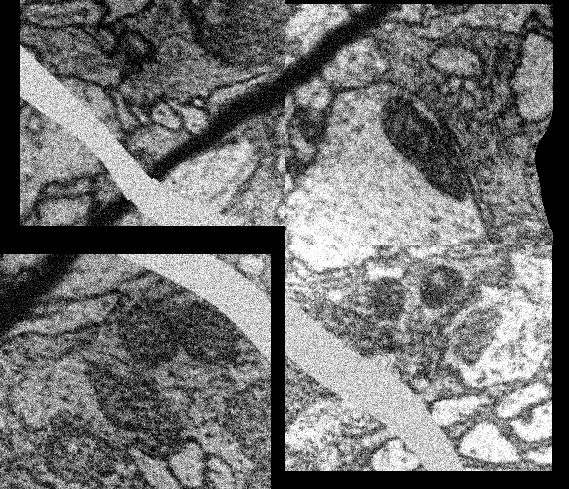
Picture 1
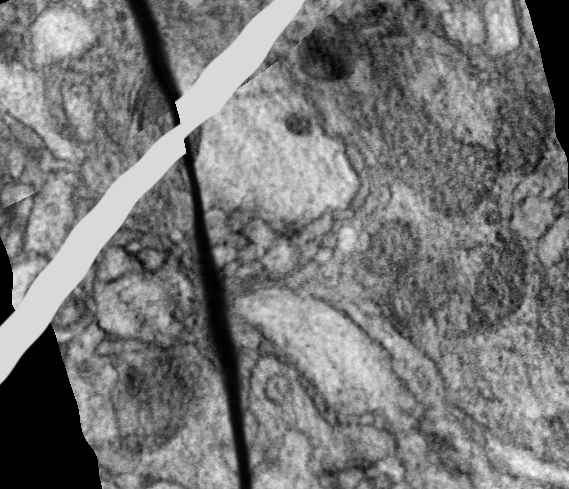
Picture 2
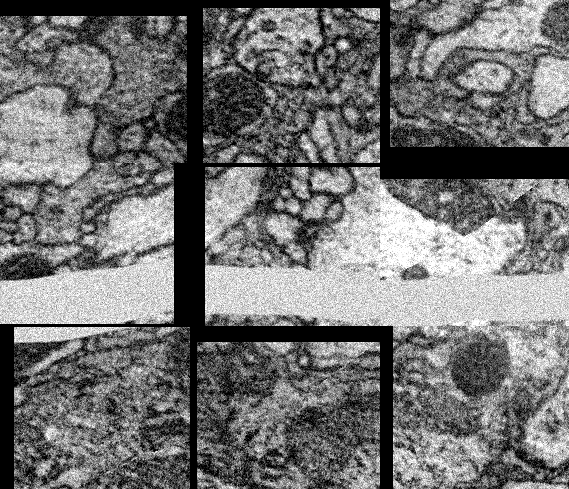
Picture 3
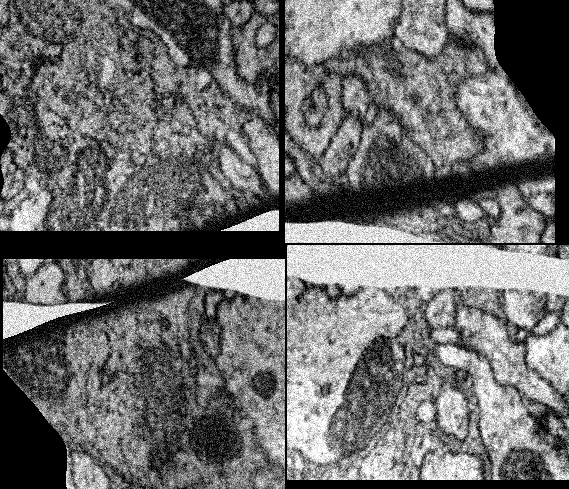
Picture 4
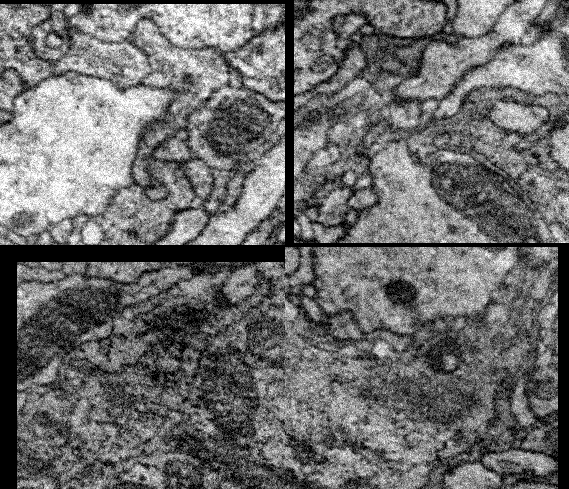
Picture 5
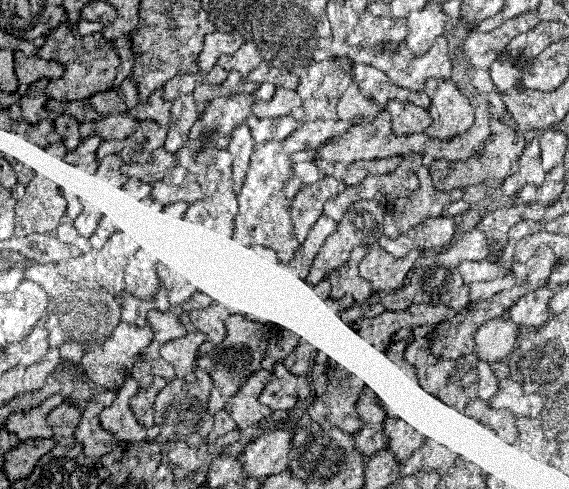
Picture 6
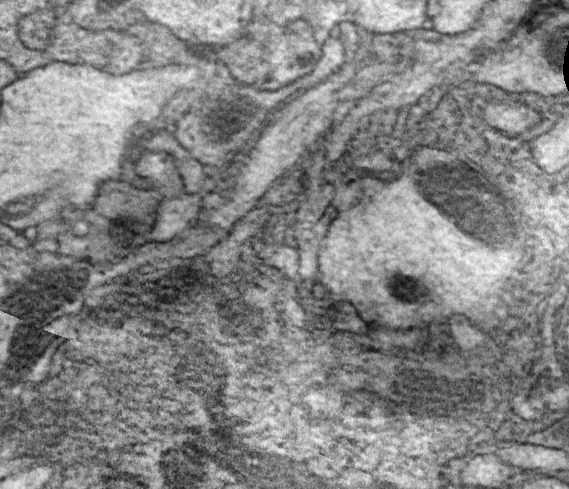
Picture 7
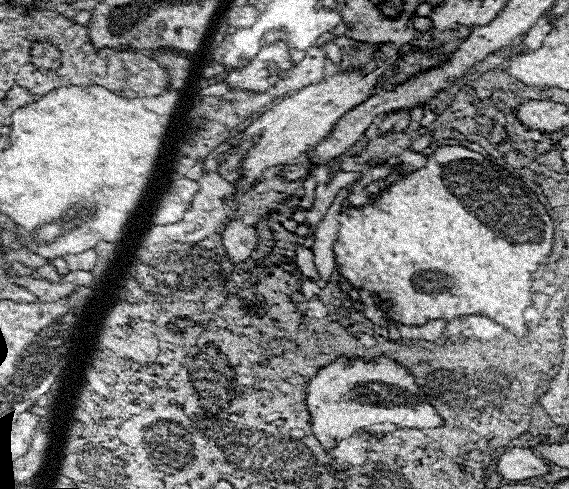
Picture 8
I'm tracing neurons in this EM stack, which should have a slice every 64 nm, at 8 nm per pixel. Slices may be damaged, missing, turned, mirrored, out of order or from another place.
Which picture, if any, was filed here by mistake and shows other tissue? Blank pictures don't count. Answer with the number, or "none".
6

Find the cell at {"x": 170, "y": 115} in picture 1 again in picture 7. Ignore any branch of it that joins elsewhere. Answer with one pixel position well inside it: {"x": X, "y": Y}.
{"x": 162, "y": 141}

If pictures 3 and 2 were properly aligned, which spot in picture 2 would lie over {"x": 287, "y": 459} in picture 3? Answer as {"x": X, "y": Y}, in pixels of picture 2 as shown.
{"x": 488, "y": 200}

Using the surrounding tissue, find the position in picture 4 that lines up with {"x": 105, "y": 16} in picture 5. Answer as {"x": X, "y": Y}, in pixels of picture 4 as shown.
{"x": 470, "y": 16}

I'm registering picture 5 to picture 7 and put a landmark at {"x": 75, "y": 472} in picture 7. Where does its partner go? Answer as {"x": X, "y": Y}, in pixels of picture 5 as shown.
{"x": 79, "y": 483}

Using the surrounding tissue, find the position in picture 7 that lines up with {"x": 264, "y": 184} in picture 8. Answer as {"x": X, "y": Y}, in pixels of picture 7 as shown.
{"x": 263, "y": 199}

